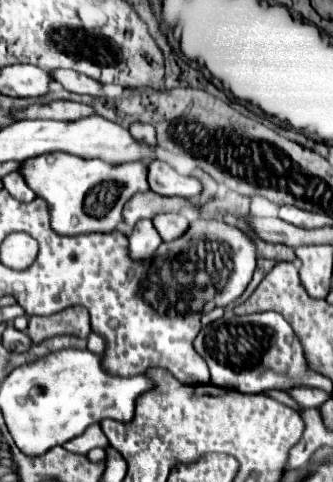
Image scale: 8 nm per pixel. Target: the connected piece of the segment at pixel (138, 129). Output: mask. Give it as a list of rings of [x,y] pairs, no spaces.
[[[134,122],[128,130],[130,130],[130,134],[132,134],[134,138],[138,138],[140,142],[150,144],[150,146],[156,146],[156,132],[154,132],[154,126],[142,124],[142,122]]]

